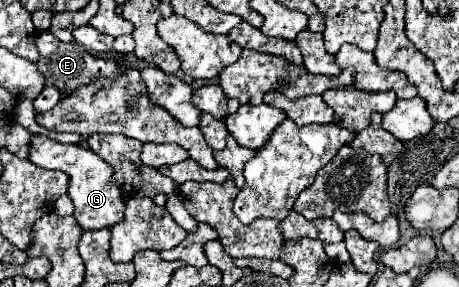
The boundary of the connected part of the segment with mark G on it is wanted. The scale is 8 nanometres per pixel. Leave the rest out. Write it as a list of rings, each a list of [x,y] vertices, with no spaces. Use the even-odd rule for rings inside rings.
[[[34,134],[30,142],[30,154],[28,160],[32,160],[36,166],[46,170],[62,170],[68,174],[68,196],[74,202],[74,218],[84,230],[98,230],[98,228],[110,228],[116,222],[124,220],[124,194],[116,186],[112,178],[112,166],[104,162],[98,154],[94,154],[90,148],[74,146],[74,144],[60,144],[44,134]]]

